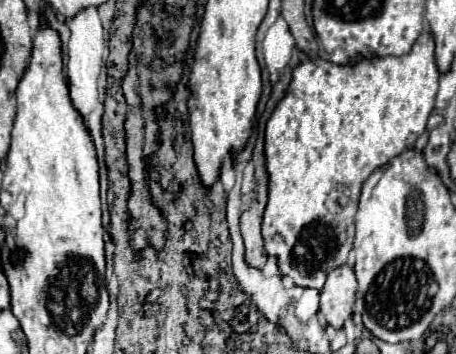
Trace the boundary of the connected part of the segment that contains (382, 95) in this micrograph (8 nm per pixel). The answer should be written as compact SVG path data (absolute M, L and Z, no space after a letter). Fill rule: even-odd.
M423 32L411 52L405 56L363 58L357 56L355 64L333 64L325 56L305 58L293 68L289 88L283 100L275 106L265 128L265 160L269 174L269 200L263 214L263 238L265 252L279 258L283 276L293 278L297 286L321 290L329 270L347 262L347 250L351 248L353 216L357 210L363 182L373 170L401 154L405 148L413 148L417 136L427 128L427 118L435 106L435 94L439 88L439 68L435 62L435 38L431 32ZM333 186L347 186L351 198L341 212L331 212L325 202ZM319 222L325 230L319 232Z

